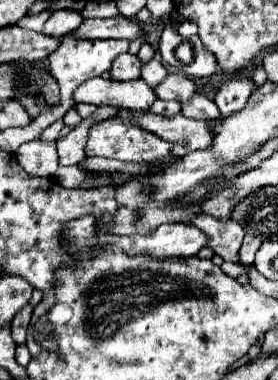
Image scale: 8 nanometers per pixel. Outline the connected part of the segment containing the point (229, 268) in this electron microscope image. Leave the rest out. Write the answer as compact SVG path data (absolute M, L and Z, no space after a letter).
M224 261L220 267L226 275L233 278L236 278L237 276L242 274L246 274L247 271L251 269L250 265L241 265L230 261Z

